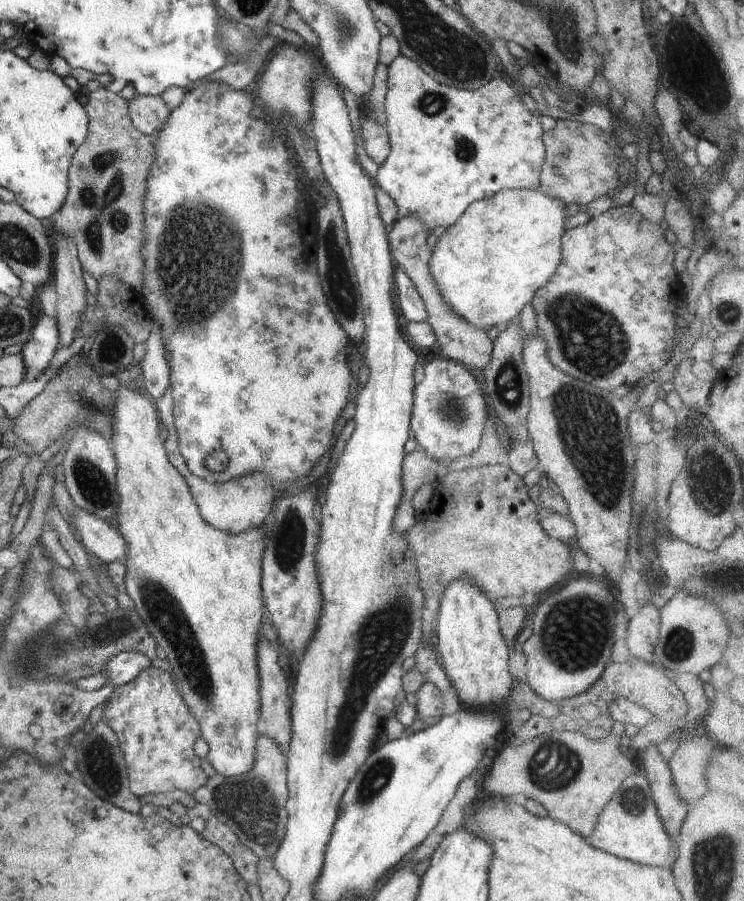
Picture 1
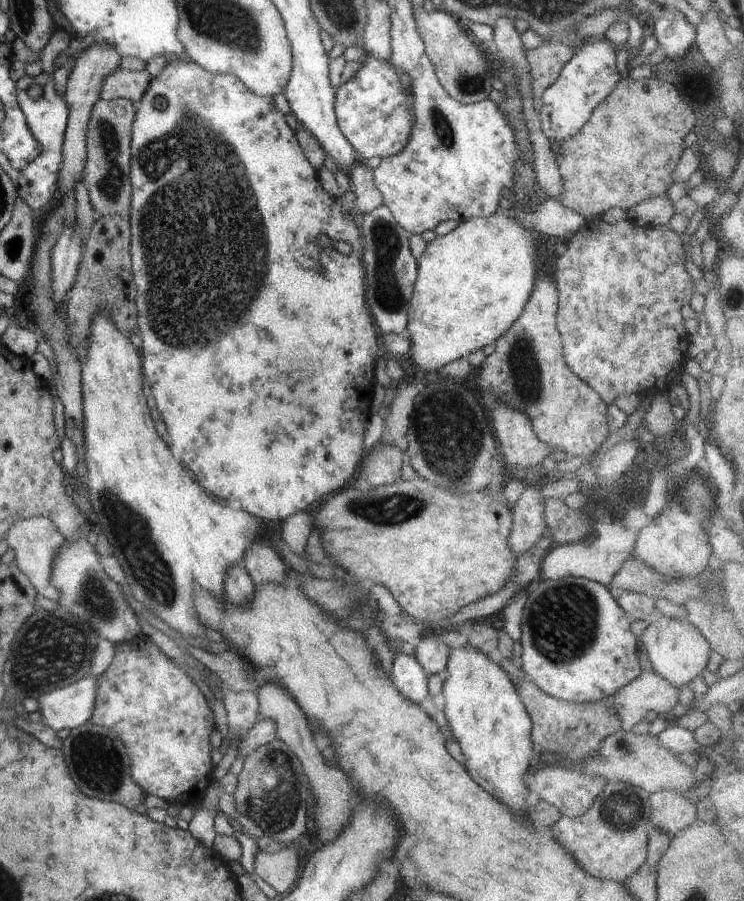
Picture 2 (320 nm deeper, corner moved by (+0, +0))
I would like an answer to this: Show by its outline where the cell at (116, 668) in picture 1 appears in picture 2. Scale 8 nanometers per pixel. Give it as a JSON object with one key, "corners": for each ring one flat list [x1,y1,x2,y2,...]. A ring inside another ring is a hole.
{"corners":[[86,677,35,698,43,724,54,731,75,729,89,722,94,710,97,678]]}

